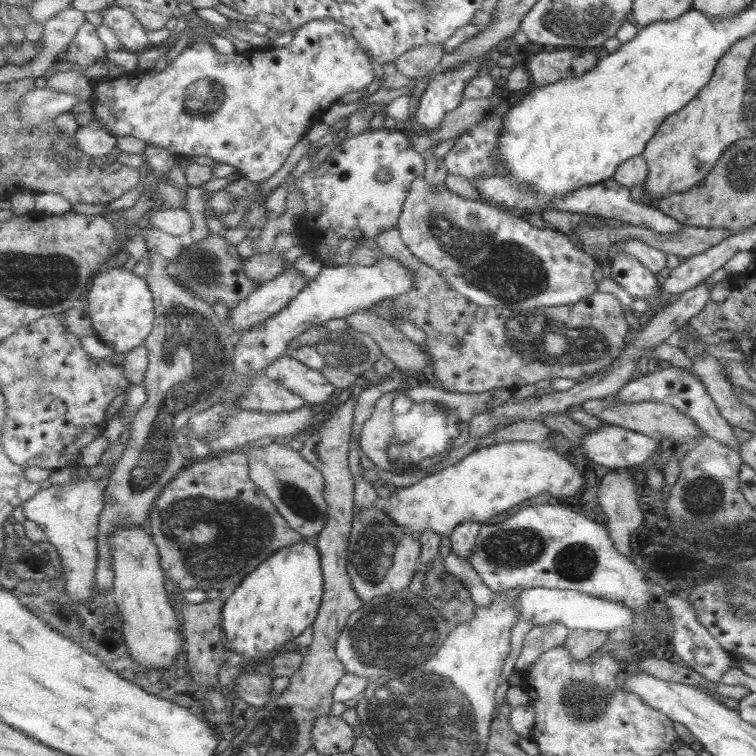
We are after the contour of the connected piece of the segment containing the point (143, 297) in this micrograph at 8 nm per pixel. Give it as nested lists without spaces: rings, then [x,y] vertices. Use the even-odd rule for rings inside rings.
[[[122,266],[97,274],[88,290],[88,311],[96,330],[95,335],[112,346],[118,354],[127,354],[133,348],[145,344],[154,329],[156,306],[148,280],[135,276],[132,270],[125,270]]]

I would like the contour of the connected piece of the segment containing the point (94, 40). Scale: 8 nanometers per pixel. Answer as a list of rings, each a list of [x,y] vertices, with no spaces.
[[[85,21],[66,53],[67,61],[80,66],[93,66],[95,62],[98,62],[105,53],[105,46],[100,39],[97,27]]]

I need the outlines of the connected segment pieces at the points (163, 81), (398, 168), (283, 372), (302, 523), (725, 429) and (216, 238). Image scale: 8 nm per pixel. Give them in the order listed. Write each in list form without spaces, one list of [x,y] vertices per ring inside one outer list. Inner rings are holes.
[[[332,18],[317,19],[297,29],[292,41],[282,47],[251,48],[247,52],[235,52],[233,55],[227,55],[217,52],[210,42],[197,43],[192,40],[160,72],[155,71],[153,68],[147,72],[126,72],[123,76],[116,76],[115,78],[108,78],[107,75],[103,77],[102,81],[97,81],[93,87],[94,118],[92,118],[92,121],[99,122],[99,126],[117,140],[121,137],[131,136],[143,140],[146,146],[159,146],[159,148],[167,149],[178,158],[189,156],[210,157],[216,163],[225,163],[233,166],[239,172],[239,176],[244,177],[247,181],[256,182],[261,187],[269,178],[273,178],[283,168],[283,164],[291,156],[291,150],[297,146],[298,140],[305,138],[314,124],[322,122],[321,120],[323,120],[325,112],[331,108],[331,104],[338,103],[339,98],[349,94],[349,92],[355,93],[359,92],[359,90],[365,90],[371,82],[375,82],[373,62],[369,60],[369,55],[363,53],[363,49],[361,49],[360,43],[353,36],[352,30]]]
[[[400,127],[391,130],[370,128],[359,136],[347,138],[340,145],[333,144],[318,165],[318,168],[313,168],[300,178],[294,179],[294,186],[305,195],[307,205],[307,214],[302,218],[303,224],[297,229],[304,236],[303,243],[309,245],[310,254],[316,254],[317,246],[322,246],[332,252],[336,266],[350,265],[354,250],[360,246],[356,245],[357,238],[375,240],[382,232],[398,226],[412,182],[423,178],[426,172],[425,158],[413,148],[410,134]],[[383,168],[389,168],[393,174],[393,179],[389,182],[377,180],[377,174]]]
[[[287,354],[266,368],[265,374],[285,388],[301,395],[307,404],[325,404],[338,388],[328,381],[322,371],[313,370],[299,359]]]
[[[275,440],[269,445],[246,448],[249,457],[250,474],[253,482],[265,491],[273,504],[284,515],[289,526],[304,537],[319,536],[328,524],[329,503],[324,492],[326,482],[324,474],[303,455],[292,450],[286,441]]]
[[[670,366],[668,368],[657,368],[652,373],[648,373],[637,378],[627,381],[627,384],[618,388],[613,394],[614,400],[618,402],[660,402],[661,404],[669,404],[673,406],[677,412],[689,416],[698,426],[702,434],[710,436],[713,440],[720,442],[723,446],[728,446],[731,450],[739,449],[740,444],[731,432],[731,427],[724,421],[724,418],[718,414],[714,402],[706,393],[706,388],[700,380],[693,375],[691,370]]]
[[[208,233],[208,237],[199,243],[187,243],[183,258],[171,260],[167,264],[167,272],[175,282],[185,285],[190,291],[195,288],[196,293],[211,306],[215,303],[225,303],[231,308],[235,303],[255,292],[261,283],[255,283],[245,273],[247,258],[241,256],[238,245],[231,245],[220,235]]]

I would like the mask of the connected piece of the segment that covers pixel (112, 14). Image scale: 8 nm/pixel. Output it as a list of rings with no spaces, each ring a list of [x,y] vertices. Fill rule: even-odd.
[[[114,5],[101,12],[102,24],[110,26],[121,39],[122,48],[135,54],[150,48],[147,31],[142,27],[139,19],[125,8]]]

